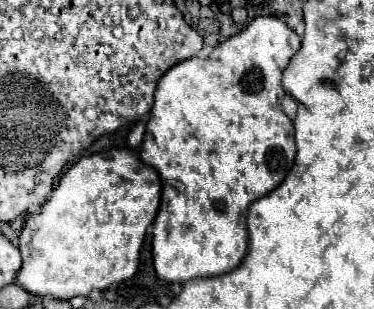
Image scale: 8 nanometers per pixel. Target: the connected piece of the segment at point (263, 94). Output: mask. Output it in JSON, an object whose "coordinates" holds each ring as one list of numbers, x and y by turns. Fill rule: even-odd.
{"coordinates":[[256,17,246,29,242,29,238,35,230,37,228,41,220,43,214,47,208,59,186,59,178,65,174,65,160,81,158,81,158,91,154,97,154,107,152,107,152,117,148,119,146,125,146,135,140,147,140,157,146,165,152,165,162,179,162,203,160,211,156,215,156,221,152,225,152,257,154,257,154,269,158,279,168,281,168,283,186,283,196,277,216,277,222,273,230,273,240,265,240,261,246,255,248,249,248,231,246,231,246,217,248,217,248,207,252,201,264,197,272,189,276,189,286,173,290,171,296,155,296,145,294,145,294,125,292,119,284,113,282,109,282,99,286,91,282,89,282,73,288,67,290,59,296,55,300,49,300,37,278,17]]}

